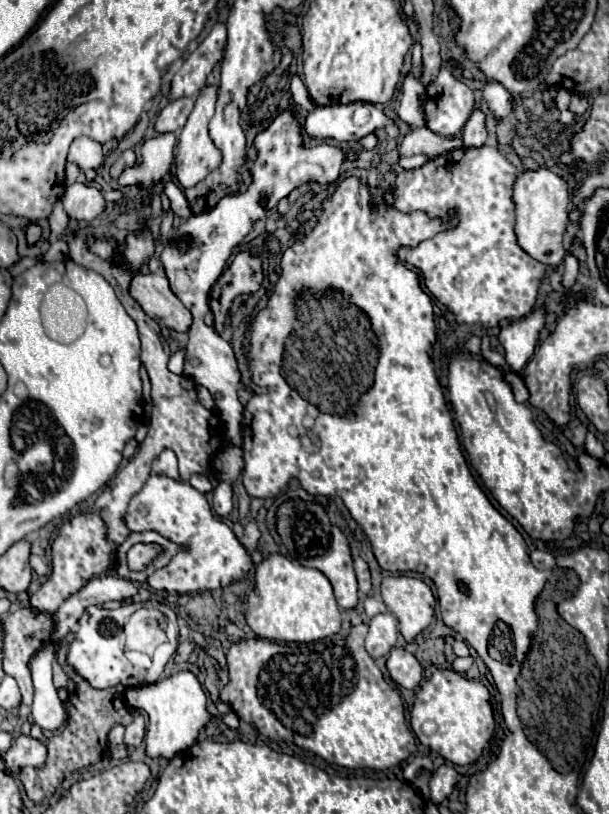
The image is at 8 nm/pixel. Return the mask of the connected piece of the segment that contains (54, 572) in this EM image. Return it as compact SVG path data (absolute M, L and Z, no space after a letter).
M77 513L63 523L59 537L53 541L51 549L53 549L51 575L47 577L47 583L43 583L39 591L31 595L33 609L47 613L55 613L57 607L65 599L75 595L79 589L83 589L89 579L107 573L113 567L109 553L113 553L117 545L105 539L105 523L101 523L101 517L97 513Z

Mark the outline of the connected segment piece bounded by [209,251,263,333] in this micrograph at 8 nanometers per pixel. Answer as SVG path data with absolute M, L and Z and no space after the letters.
M239 251L227 271L221 273L221 277L211 287L209 295L209 307L215 315L215 329L221 333L225 327L227 311L235 297L245 293L255 293L263 283L263 265L261 265L263 253L247 253Z

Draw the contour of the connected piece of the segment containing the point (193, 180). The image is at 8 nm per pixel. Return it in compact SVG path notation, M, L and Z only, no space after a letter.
M205 87L199 95L199 99L195 101L195 107L179 135L179 143L175 149L175 177L181 185L181 189L189 189L193 185L197 185L201 179L205 179L213 169L217 169L221 165L221 151L213 145L213 141L209 139L209 119L213 117L215 111L215 101L217 101L217 89L215 87Z

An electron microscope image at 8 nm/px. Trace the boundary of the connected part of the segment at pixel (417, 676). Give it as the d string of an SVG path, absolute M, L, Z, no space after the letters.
M395 647L389 653L387 669L389 669L391 679L399 687L405 687L405 689L415 689L421 683L421 679L423 679L421 663L415 659L413 653L409 653L405 649L399 649L399 647Z

